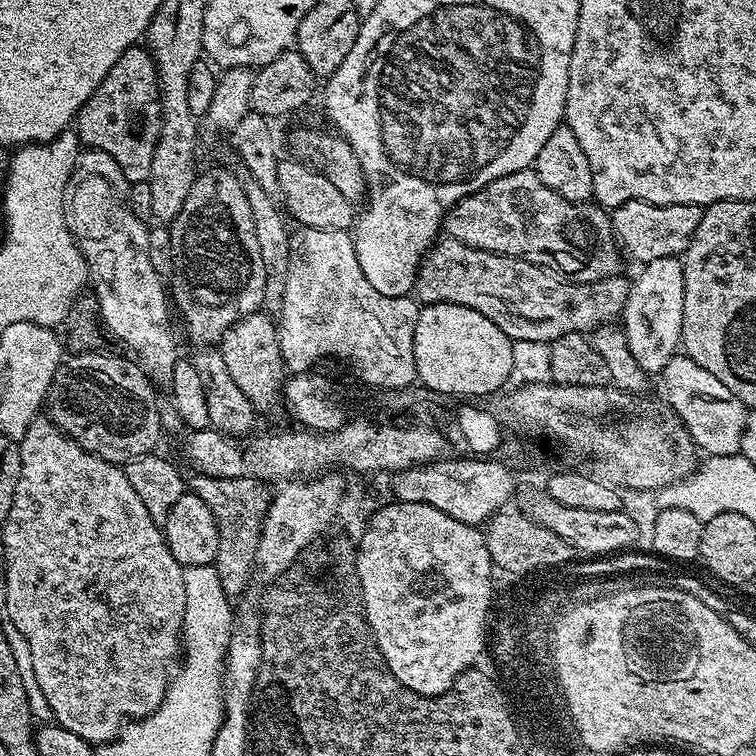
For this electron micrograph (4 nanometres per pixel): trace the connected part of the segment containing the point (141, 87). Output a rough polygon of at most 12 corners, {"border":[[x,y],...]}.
{"border":[[127,48],[76,115],[81,145],[145,183],[162,110],[152,53]]}

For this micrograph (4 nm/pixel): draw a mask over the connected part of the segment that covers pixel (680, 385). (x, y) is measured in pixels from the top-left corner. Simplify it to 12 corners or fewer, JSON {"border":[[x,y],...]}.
{"border":[[683,354],[666,402],[705,457],[739,453],[749,409]]}

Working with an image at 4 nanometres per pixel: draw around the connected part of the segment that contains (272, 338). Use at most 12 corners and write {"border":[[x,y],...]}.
{"border":[[267,311],[241,316],[218,350],[257,410],[281,399],[286,369]]}

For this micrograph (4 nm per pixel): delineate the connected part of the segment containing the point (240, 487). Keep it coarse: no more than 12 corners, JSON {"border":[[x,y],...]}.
{"border":[[192,475],[218,526],[214,567],[236,598],[254,572],[269,493],[250,478]]}

